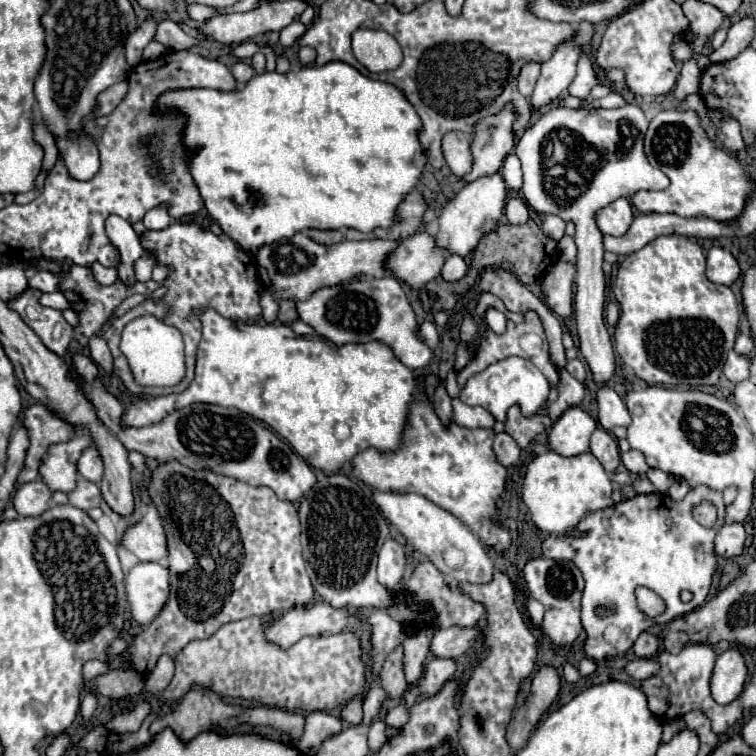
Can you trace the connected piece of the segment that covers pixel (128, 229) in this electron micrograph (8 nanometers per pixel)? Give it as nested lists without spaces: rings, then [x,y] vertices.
[[[111,215],[105,223],[107,227],[107,237],[111,239],[111,243],[119,249],[121,253],[121,265],[119,265],[119,281],[133,287],[137,283],[135,279],[135,271],[133,271],[133,263],[145,255],[145,249],[139,241],[139,235],[133,231],[133,227],[121,219],[119,215]]]

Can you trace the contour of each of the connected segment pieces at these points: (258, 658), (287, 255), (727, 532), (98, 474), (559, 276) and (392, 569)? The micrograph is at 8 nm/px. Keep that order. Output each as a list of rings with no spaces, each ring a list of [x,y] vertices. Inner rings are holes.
[[[249,617],[223,625],[205,641],[191,641],[175,657],[175,675],[163,691],[163,697],[167,701],[179,701],[189,689],[205,687],[221,697],[251,699],[287,711],[331,711],[361,697],[363,673],[365,663],[353,631],[329,637],[303,637],[283,651],[265,641],[263,619]]]
[[[295,233],[291,239],[281,239],[271,245],[263,245],[257,253],[257,261],[269,275],[269,285],[265,289],[273,295],[273,299],[303,301],[309,299],[321,287],[347,283],[357,275],[385,277],[387,271],[383,263],[387,255],[397,247],[397,243],[399,241],[373,239],[373,241],[341,241],[339,245],[325,247],[315,243],[303,233]]]
[[[741,523],[723,525],[715,535],[715,553],[723,559],[731,559],[743,553],[745,529]]]
[[[85,449],[79,463],[77,463],[79,475],[83,475],[87,481],[99,483],[103,477],[103,461],[97,449]]]
[[[557,261],[547,267],[545,277],[541,281],[545,305],[559,317],[571,317],[573,313],[573,277],[575,265]]]
[[[387,539],[379,551],[379,561],[377,561],[377,579],[387,587],[387,589],[395,589],[407,569],[407,557],[403,547],[393,541]]]

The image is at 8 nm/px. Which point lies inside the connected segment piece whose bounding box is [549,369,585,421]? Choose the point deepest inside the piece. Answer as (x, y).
(571, 392)

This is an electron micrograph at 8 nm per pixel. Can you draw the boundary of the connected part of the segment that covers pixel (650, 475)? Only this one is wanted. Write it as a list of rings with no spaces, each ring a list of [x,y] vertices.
[[[649,469],[645,475],[647,475],[647,479],[655,485],[657,491],[669,491],[669,487],[671,487],[671,477],[669,477],[667,473],[663,473],[663,471],[659,471],[659,469]]]

